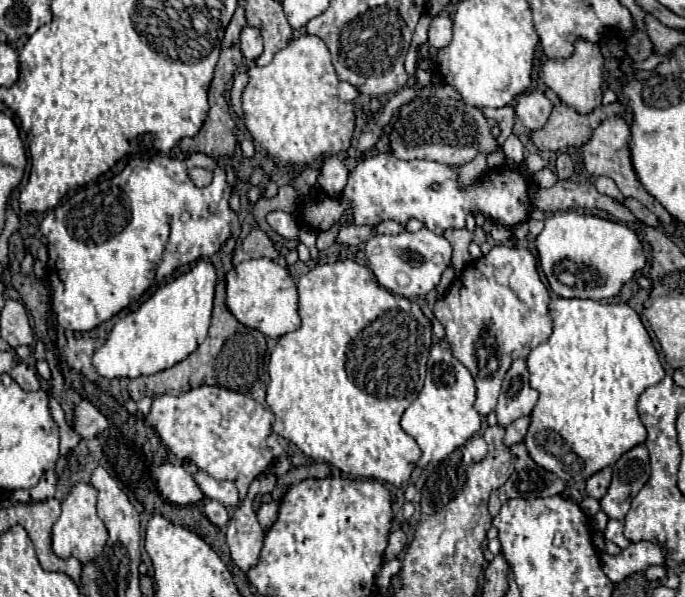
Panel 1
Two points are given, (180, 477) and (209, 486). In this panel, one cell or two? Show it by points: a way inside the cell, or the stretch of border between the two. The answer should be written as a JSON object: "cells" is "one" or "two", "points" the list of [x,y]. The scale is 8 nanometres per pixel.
{"cells":"two","points":[[182,462],[188,469],[188,472],[194,476],[195,481],[204,493],[205,499]]}

